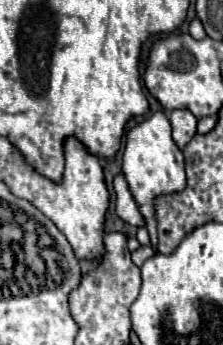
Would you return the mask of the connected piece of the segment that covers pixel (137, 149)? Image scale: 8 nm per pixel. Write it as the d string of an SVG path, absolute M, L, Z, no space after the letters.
M156 112L154 116L146 118L142 124L132 128L126 136L126 150L124 150L124 164L122 174L126 176L128 188L134 196L134 202L138 204L138 210L142 212L146 220L146 228L150 232L152 246L156 246L156 198L168 196L174 192L182 192L186 188L186 172L184 172L184 156L180 148L174 144L170 134L170 122L164 112Z

